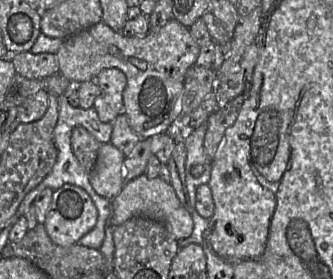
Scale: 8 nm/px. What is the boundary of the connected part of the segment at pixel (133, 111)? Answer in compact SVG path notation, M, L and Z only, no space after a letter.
M172 18L159 30L150 31L143 37L127 37L115 32L104 22L99 22L63 40L56 53L59 61L59 73L74 85L96 80L97 75L106 68L118 68L127 78L123 91L123 113L127 116L131 129L140 137L147 139L166 133L181 114L181 97L185 74L195 65L200 47L193 39L189 28Z

